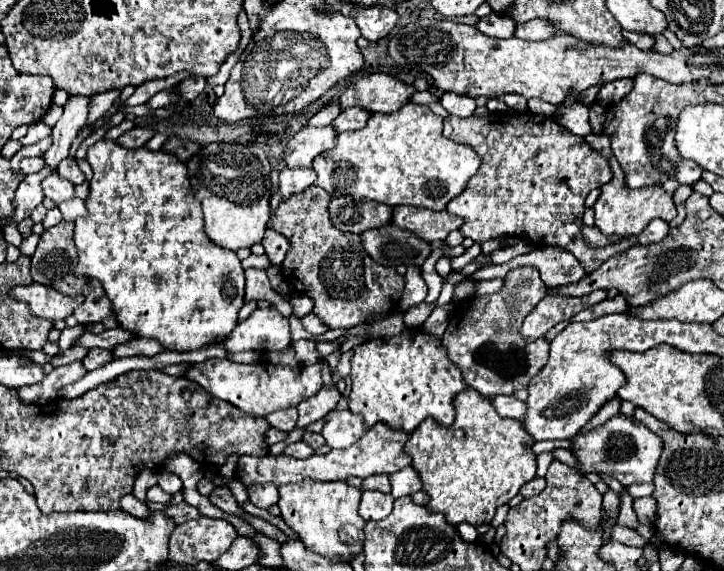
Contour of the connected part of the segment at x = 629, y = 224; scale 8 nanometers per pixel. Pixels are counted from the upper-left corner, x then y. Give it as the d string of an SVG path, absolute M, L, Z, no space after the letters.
M613 155L609 159L609 164L614 168L614 176L608 184L604 184L600 188L600 196L594 204L596 226L602 230L602 234L606 234L606 236L612 236L612 234L638 236L648 226L648 222L652 222L654 218L660 218L666 222L672 222L676 218L676 206L672 202L672 196L668 192L664 192L660 184L646 186L640 190L630 190L624 184L624 172L618 166L618 161Z

